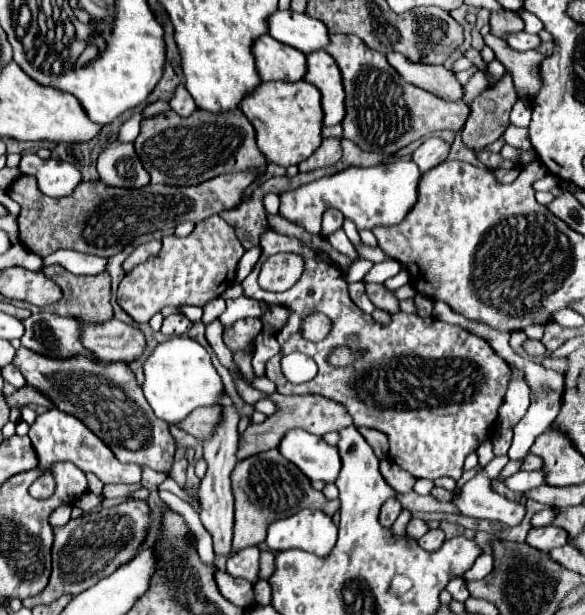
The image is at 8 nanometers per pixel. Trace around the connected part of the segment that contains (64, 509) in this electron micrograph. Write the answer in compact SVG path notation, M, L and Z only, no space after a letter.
M62 504L60 508L56 508L52 514L50 514L50 526L56 528L56 526L64 526L68 520L70 520L70 512L72 512L72 506L66 506Z

